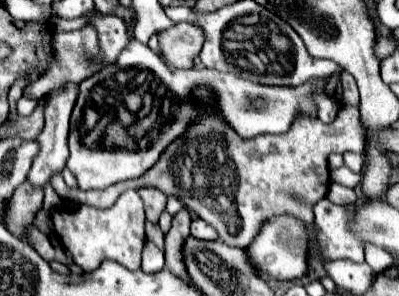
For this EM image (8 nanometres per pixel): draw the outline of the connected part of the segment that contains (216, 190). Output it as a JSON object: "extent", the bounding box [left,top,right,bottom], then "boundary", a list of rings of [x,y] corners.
{"extent":[51,86,367,248],"boundary":[[[207,86],[195,90],[199,104],[197,118],[187,126],[185,134],[175,138],[167,150],[159,156],[159,162],[147,170],[141,178],[117,182],[105,190],[79,190],[67,188],[61,173],[51,177],[55,192],[79,204],[95,208],[109,208],[115,204],[121,192],[129,188],[151,186],[159,188],[167,196],[179,198],[191,212],[199,214],[211,224],[219,238],[235,248],[247,248],[255,238],[259,224],[275,214],[293,214],[307,224],[313,222],[311,206],[327,196],[329,188],[329,154],[365,152],[367,134],[359,124],[359,110],[355,106],[341,106],[337,118],[331,124],[323,124],[319,118],[299,116],[291,124],[287,134],[259,134],[255,138],[239,138],[227,120],[213,108],[215,94]]]}

